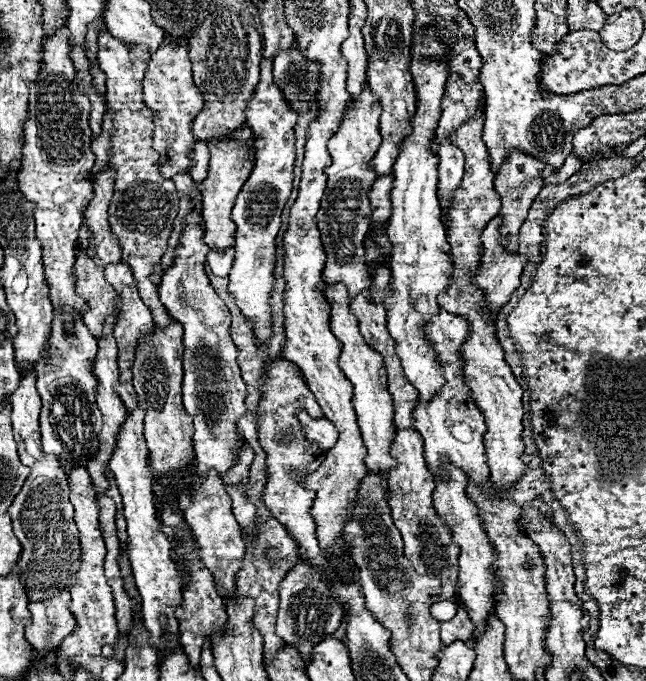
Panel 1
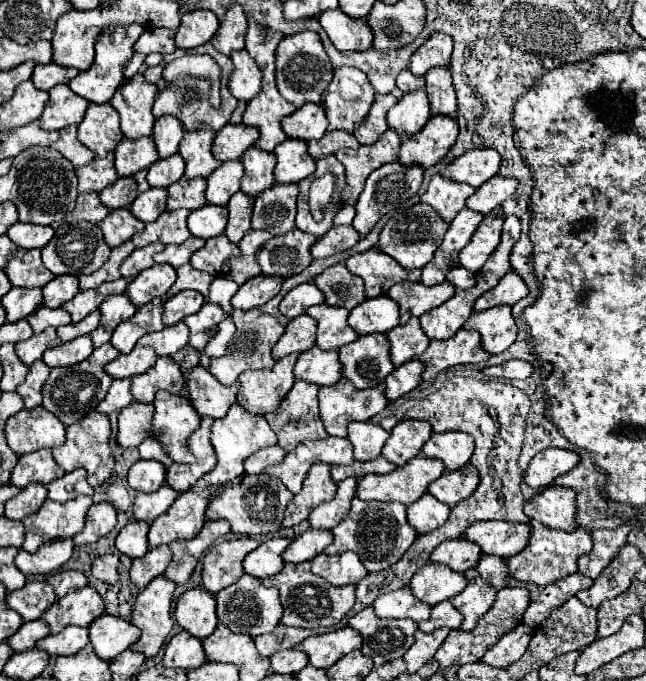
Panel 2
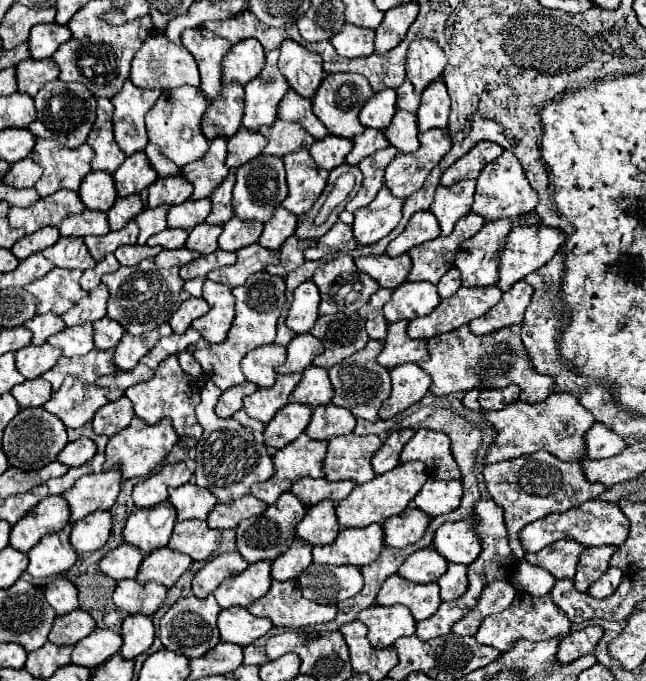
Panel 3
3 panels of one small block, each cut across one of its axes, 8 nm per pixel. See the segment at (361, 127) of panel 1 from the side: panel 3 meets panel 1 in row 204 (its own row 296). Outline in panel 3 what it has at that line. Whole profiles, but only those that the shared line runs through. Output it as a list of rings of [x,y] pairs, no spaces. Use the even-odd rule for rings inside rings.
[[[348,254],[328,260],[314,272],[312,280],[322,296],[320,314],[356,312],[380,288],[368,274],[356,268],[354,258]]]

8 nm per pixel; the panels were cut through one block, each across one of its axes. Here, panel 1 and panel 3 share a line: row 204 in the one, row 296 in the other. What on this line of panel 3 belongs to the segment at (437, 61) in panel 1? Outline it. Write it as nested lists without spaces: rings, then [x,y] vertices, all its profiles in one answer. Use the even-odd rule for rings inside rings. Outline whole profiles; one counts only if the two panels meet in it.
[[[404,282],[402,286],[398,286],[390,298],[390,302],[384,304],[384,316],[388,322],[398,322],[398,320],[414,320],[420,316],[430,314],[440,302],[438,290],[434,284],[430,282]]]

